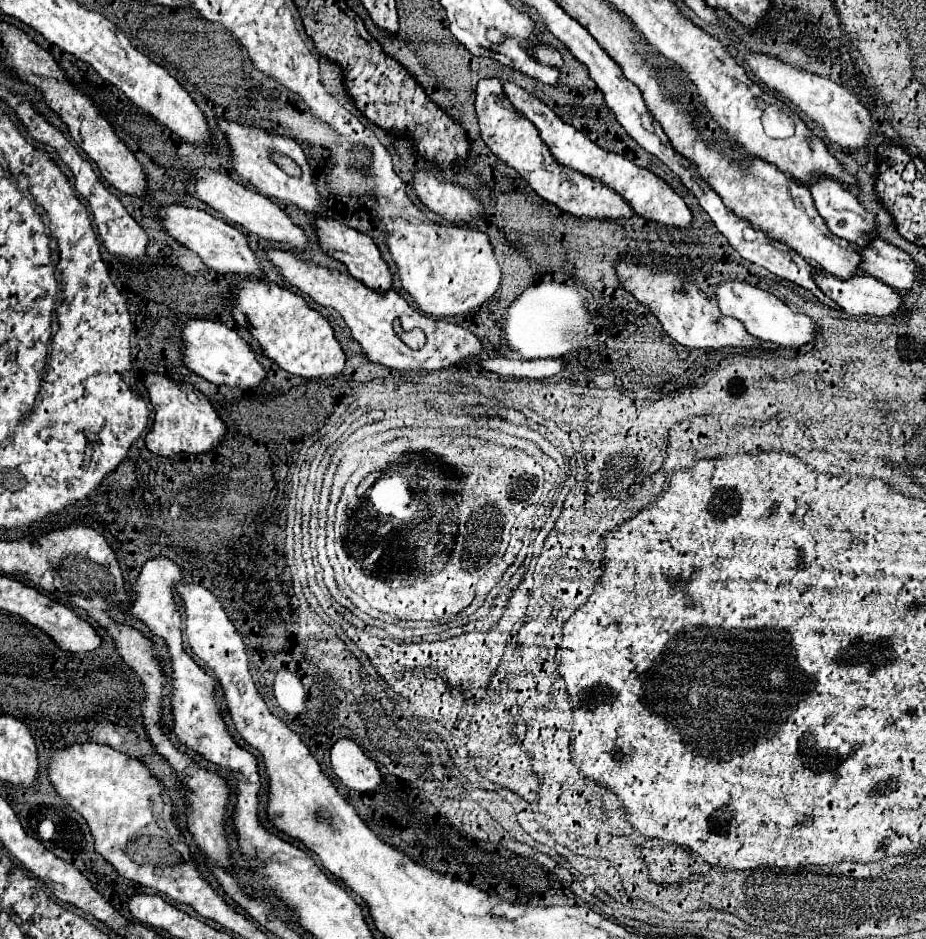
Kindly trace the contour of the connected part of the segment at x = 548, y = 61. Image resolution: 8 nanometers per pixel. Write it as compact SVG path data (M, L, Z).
M537 43L537 45L533 45L533 47L529 49L529 53L533 53L533 59L537 59L537 61L543 63L543 65L557 67L557 69L563 65L563 59L561 59L559 51L551 49L551 47L545 45L545 43Z

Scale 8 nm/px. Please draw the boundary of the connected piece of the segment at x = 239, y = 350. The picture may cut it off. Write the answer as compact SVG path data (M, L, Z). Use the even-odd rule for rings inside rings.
M189 321L183 325L181 333L185 341L185 355L183 355L183 365L205 377L207 381L215 385L227 385L227 387L237 387L237 389L257 389L259 385L265 383L267 371L265 367L257 361L251 345L239 337L237 331L227 329L223 323L215 321Z

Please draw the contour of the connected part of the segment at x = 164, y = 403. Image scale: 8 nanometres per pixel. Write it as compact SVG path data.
M153 373L145 377L145 387L149 391L149 399L155 409L155 425L145 437L145 445L153 453L159 453L165 457L181 453L181 451L209 453L227 437L225 421L213 409L209 399L201 391L197 391L193 385L187 383L187 387L183 387L163 375Z

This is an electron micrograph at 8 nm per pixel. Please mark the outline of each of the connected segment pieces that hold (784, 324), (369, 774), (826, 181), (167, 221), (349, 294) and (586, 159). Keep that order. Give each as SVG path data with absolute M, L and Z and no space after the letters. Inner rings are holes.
M727 279L727 281L721 281L715 285L715 299L717 299L717 305L723 315L731 315L731 317L739 319L745 325L745 329L761 341L797 349L815 339L815 323L807 315L791 311L791 307L787 303L783 303L775 295L771 295L759 287L753 287L743 281Z
M341 737L331 747L331 767L349 789L367 793L377 791L383 785L379 765L373 763L373 759L369 759L363 749L349 737Z
M817 175L811 179L809 189L813 195L815 207L817 207L819 215L823 217L823 221L827 223L831 233L835 233L837 237L843 237L855 245L867 245L867 241L873 237L873 231L875 231L875 219L859 205L857 197L847 187L843 187L837 179L833 179L829 175Z
M173 205L173 207L165 207L159 211L159 217L163 219L163 227L167 229L167 233L183 243L185 247L189 247L191 251L195 251L203 263L221 273L221 275L247 275L247 277L259 277L263 273L263 267L257 261L255 251L249 245L249 239L245 233L241 233L237 227L209 215L207 211L201 209L189 209L183 205Z
M267 249L267 257L275 263L275 267L281 271L281 275L285 277L289 285L295 285L297 289L301 289L303 293L313 297L319 305L333 307L335 311L339 311L339 315L349 325L353 339L359 341L359 345L363 347L367 359L377 365L397 369L397 371L437 371L437 369L459 365L465 359L479 357L479 353L483 351L481 341L469 329L463 329L461 325L453 325L447 321L431 319L419 313L393 289L389 289L385 295L379 295L373 289L365 287L361 281L353 279L351 275L341 275L337 271L325 269L313 263L305 263L289 251ZM395 319L401 321L401 327L405 331L413 327L421 327L427 335L425 347L419 351L407 347L393 329Z
M505 81L503 83L503 93L511 101L511 105L515 109L519 109L539 129L541 139L545 141L545 145L549 147L549 151L553 153L557 163L561 163L563 167L581 171L581 173L585 173L585 175L589 175L593 179L599 179L603 185L611 187L625 201L629 201L629 205L635 209L637 215L641 215L641 217L645 217L649 221L655 221L655 223L665 225L665 227L679 227L679 229L691 227L691 223L693 223L691 209L687 207L685 199L679 193L675 193L673 187L665 179L657 177L655 173L651 173L647 169L637 167L635 163L631 163L623 155L617 155L617 153L601 149L597 143L593 143L587 135L577 131L573 125L563 123L555 115L555 111L551 107L547 107L541 99L537 99L531 93L527 93L523 87L515 85L513 81Z

